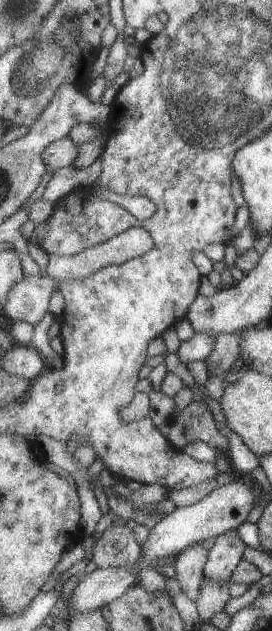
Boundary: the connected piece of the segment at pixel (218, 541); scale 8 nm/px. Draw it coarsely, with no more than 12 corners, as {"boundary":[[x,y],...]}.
{"boundary":[[233,529],[215,537],[204,577],[230,583],[248,546]]}

